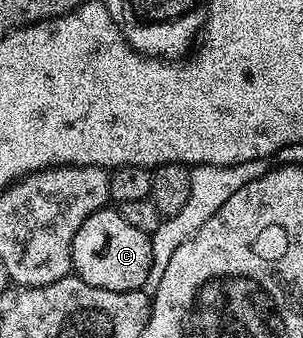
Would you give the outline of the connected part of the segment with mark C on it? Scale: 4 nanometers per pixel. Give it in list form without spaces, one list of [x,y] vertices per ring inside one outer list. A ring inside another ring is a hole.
[[[115,207],[99,208],[90,214],[90,218],[86,218],[86,222],[82,222],[78,234],[74,234],[72,266],[75,275],[82,277],[90,286],[115,292],[135,292],[143,289],[151,265],[151,235],[130,226],[130,222],[126,222]]]

